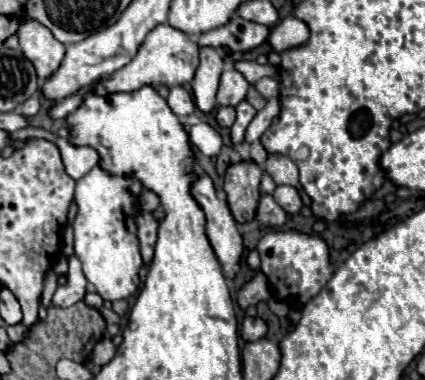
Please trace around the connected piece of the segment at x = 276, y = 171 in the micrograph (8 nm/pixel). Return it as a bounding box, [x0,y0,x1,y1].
[266,154,311,206]

